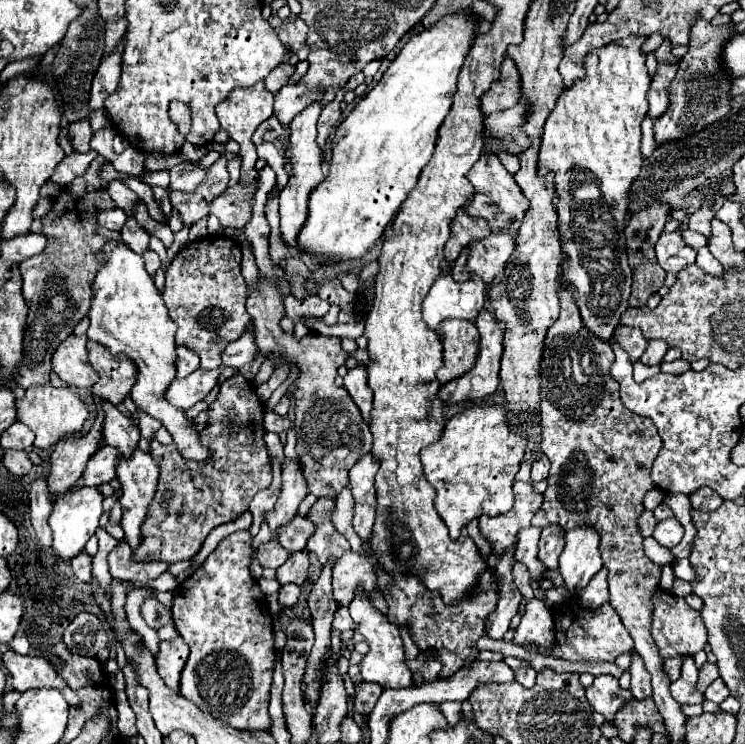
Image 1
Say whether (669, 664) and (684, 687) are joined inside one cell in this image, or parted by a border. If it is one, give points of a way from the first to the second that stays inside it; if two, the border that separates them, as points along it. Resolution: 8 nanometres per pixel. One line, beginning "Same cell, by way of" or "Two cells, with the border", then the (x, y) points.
Two cells, with the border (671, 682), (679, 679), (679, 676), (681, 675), (681, 666), (683, 663), (683, 658)

